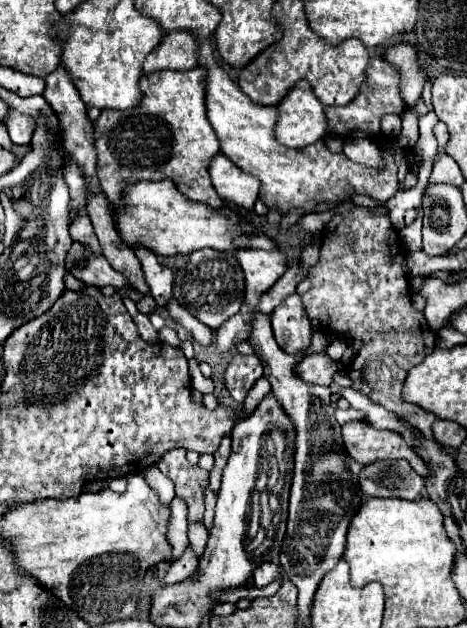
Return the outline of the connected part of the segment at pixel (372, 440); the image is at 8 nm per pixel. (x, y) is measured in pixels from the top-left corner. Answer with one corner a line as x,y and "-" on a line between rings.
348,422
342,426
342,436
348,454
362,466
378,460
408,460
422,478
428,474
422,458
396,432
378,430
364,422

